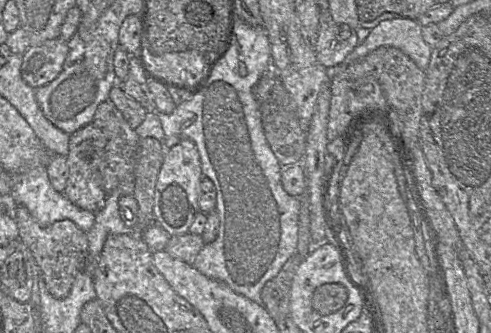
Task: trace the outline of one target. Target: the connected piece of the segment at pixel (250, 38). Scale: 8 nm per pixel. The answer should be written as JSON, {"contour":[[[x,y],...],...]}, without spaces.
{"contour":[[[239,17],[235,21],[240,23],[237,23],[236,30],[231,34],[227,51],[212,66],[205,88],[176,106],[172,113],[158,113],[158,117],[165,135],[164,147],[170,149],[184,139],[193,141],[200,156],[202,174],[213,182],[216,190],[219,233],[213,242],[203,246],[191,265],[208,278],[221,281],[236,293],[262,305],[263,286],[274,278],[285,262],[297,252],[300,200],[289,195],[283,188],[283,167],[265,138],[260,102],[253,93],[254,86],[271,65],[267,31],[263,21],[262,26],[256,27]]]}

